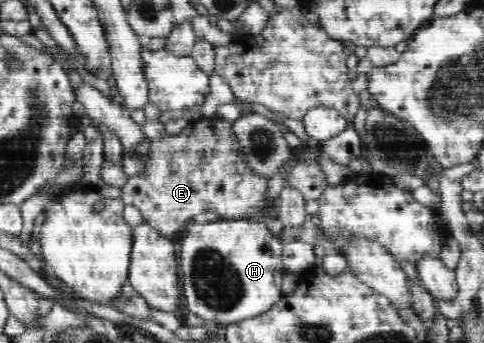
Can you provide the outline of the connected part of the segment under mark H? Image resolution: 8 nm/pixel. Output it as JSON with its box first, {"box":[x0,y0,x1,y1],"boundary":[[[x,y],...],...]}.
{"box":[180,219,287,325],"boundary":[[[238,219],[190,225],[180,249],[186,312],[193,312],[205,322],[228,325],[240,319],[255,318],[275,306],[283,295],[281,280],[287,272],[283,266],[283,244],[279,237],[275,237],[265,225]]]}

